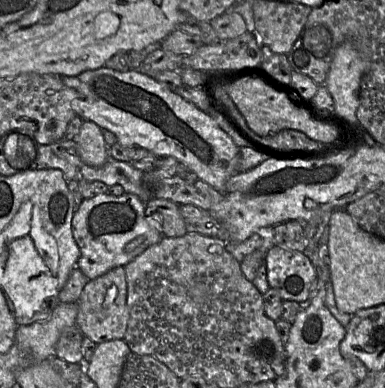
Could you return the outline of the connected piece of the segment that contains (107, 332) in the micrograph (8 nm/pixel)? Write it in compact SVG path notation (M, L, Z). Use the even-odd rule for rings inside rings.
M121 266L116 267L98 278L89 280L83 288L78 304L76 325L84 337L88 337L96 344L123 339L129 320L125 269Z

